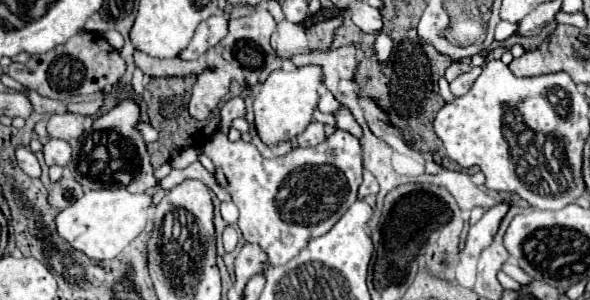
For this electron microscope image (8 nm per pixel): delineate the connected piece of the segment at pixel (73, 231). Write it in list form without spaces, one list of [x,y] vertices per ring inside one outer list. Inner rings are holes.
[[[90,190],[58,214],[58,234],[88,258],[110,260],[116,258],[146,228],[150,206],[152,196],[148,194],[132,194],[128,190]]]

